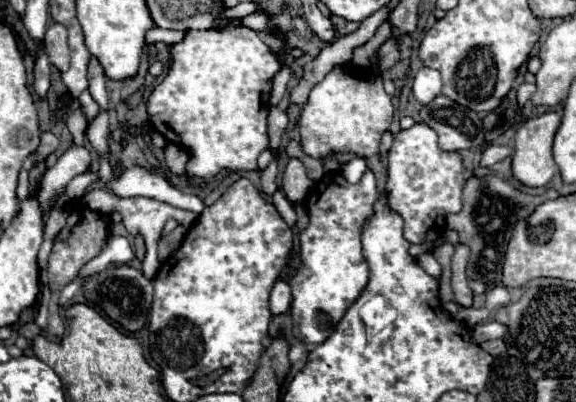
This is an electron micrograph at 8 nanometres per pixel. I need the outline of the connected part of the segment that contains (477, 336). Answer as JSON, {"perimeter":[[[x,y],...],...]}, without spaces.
{"perimeter":[[[492,321],[492,323],[484,323],[484,325],[476,325],[476,327],[472,329],[470,335],[472,335],[472,341],[480,345],[480,343],[484,343],[484,341],[504,337],[504,335],[506,335],[506,325],[496,323],[496,321]]]}

